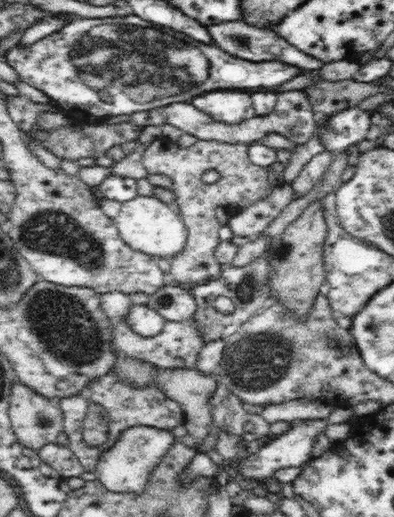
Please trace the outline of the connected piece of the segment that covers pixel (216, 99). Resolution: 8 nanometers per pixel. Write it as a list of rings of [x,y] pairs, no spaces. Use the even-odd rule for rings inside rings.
[[[212,91],[197,96],[190,103],[215,121],[227,125],[236,125],[256,116],[249,91]]]

